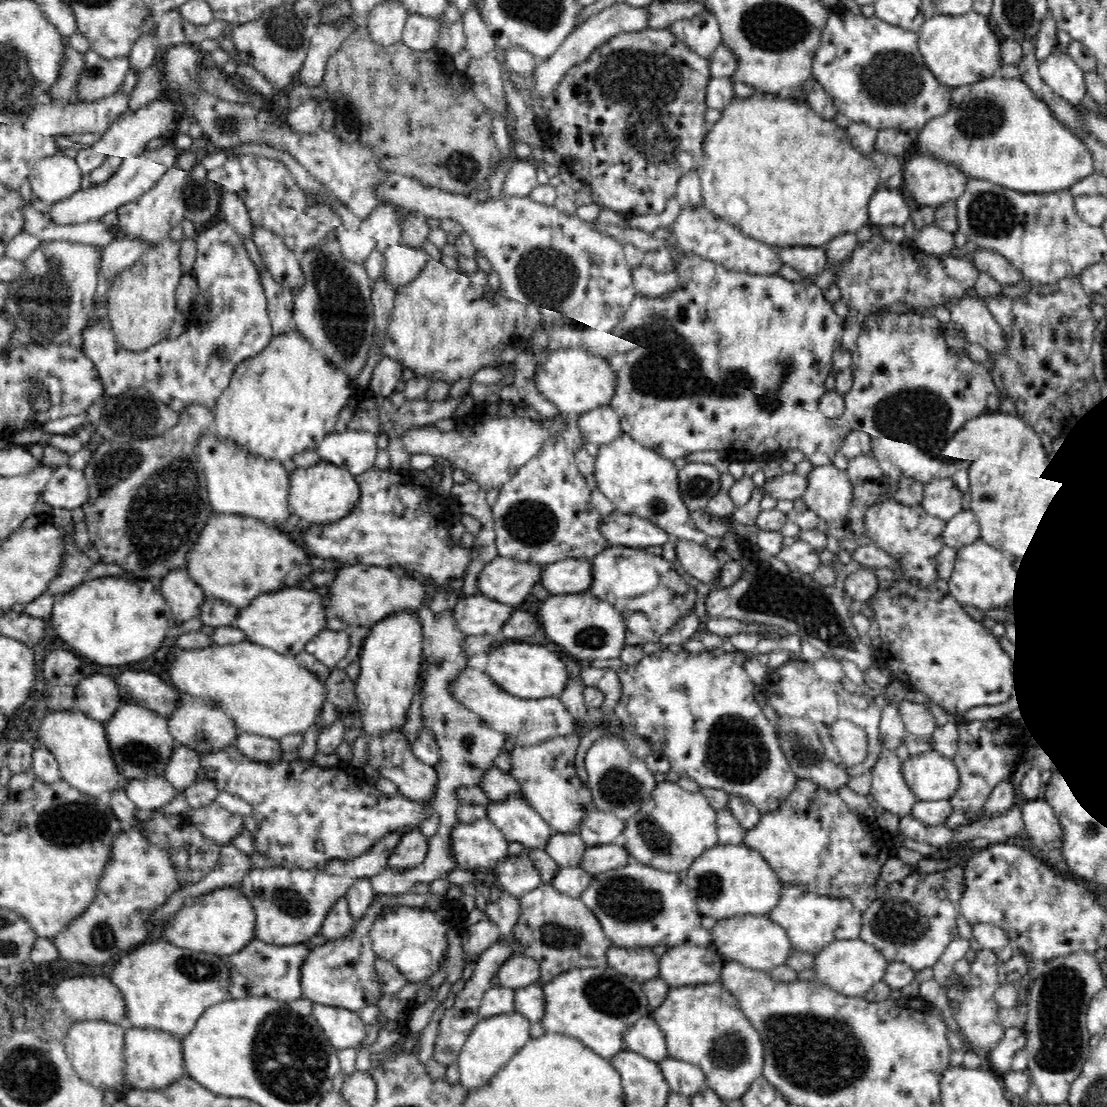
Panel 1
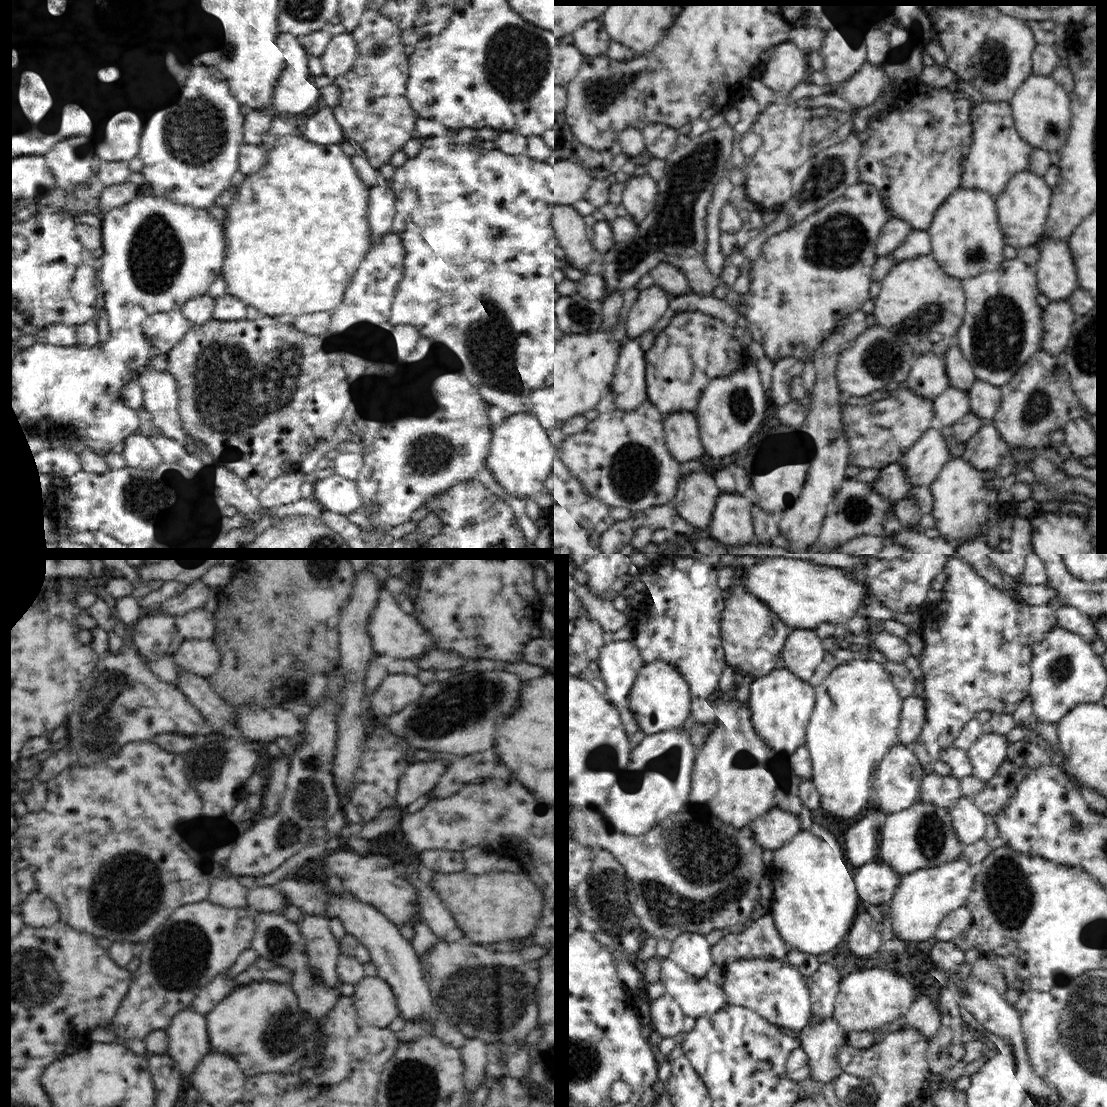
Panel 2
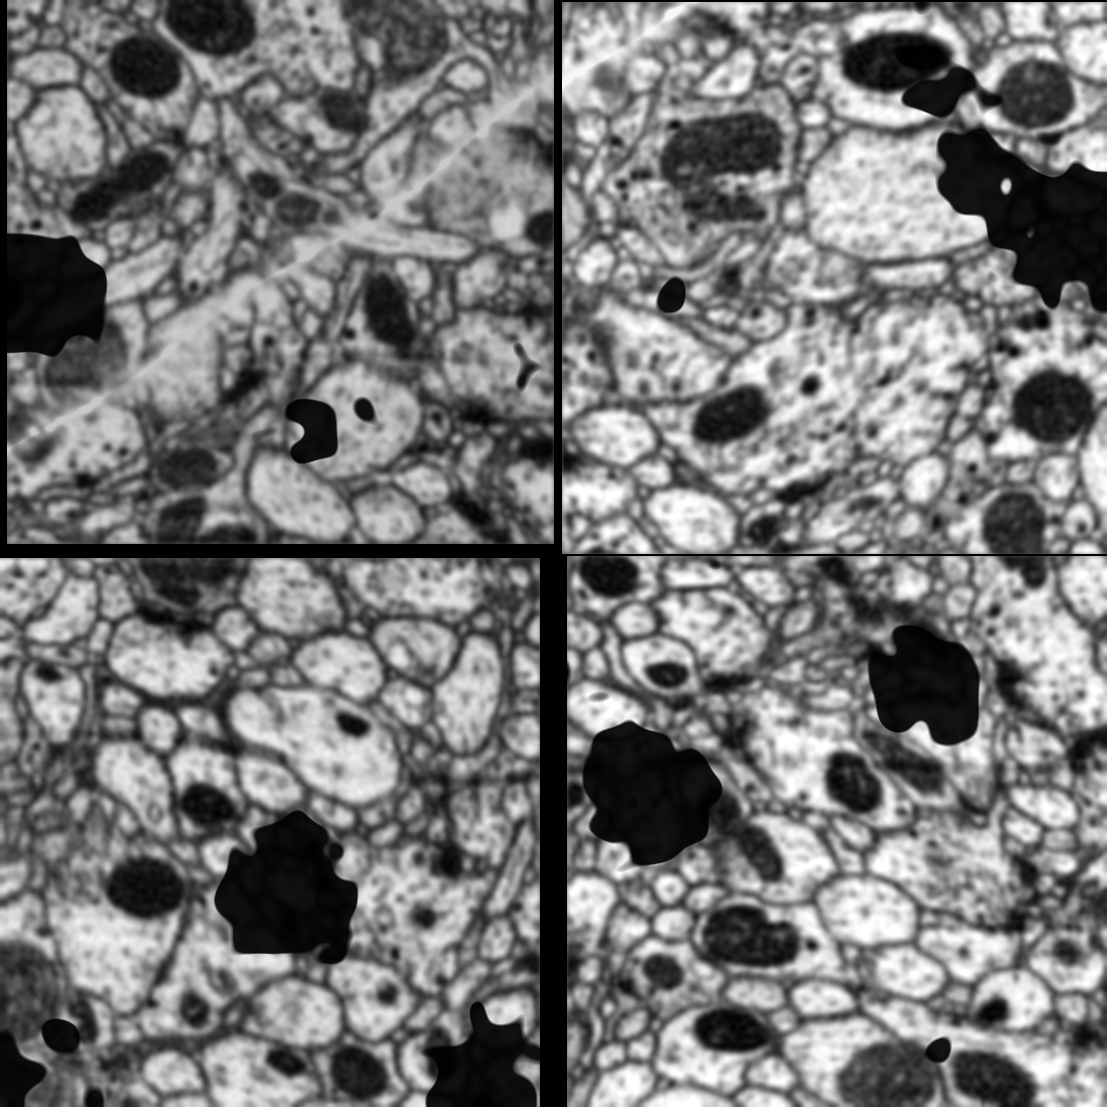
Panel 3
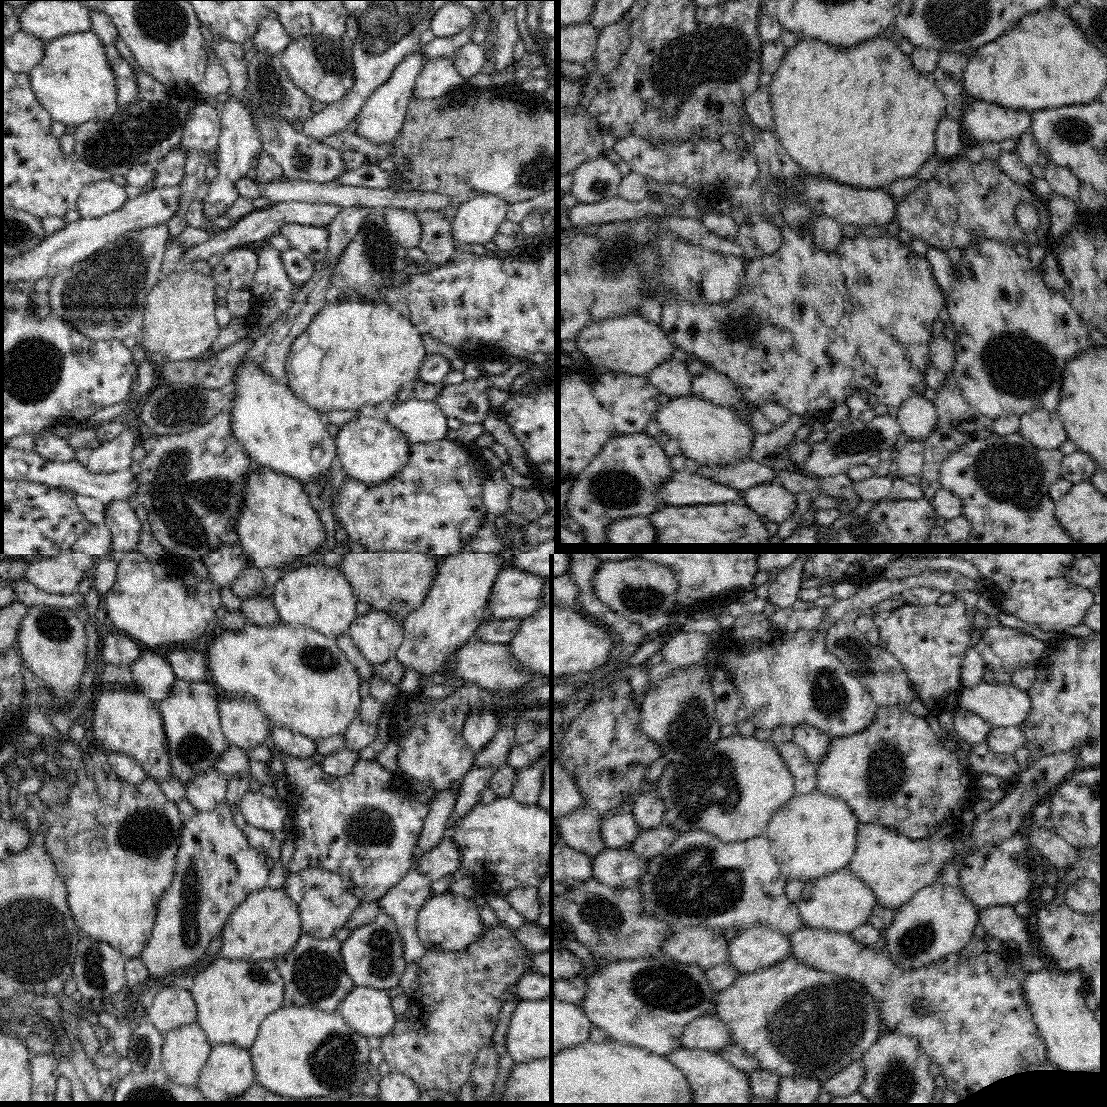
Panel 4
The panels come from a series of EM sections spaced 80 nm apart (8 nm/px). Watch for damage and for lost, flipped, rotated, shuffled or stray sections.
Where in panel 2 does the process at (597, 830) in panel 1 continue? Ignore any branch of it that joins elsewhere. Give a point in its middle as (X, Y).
(928, 377)

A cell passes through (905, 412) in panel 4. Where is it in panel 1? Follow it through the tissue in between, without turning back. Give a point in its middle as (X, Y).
(830, 494)

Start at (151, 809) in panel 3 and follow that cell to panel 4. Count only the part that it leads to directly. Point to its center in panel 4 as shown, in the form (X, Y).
(122, 719)

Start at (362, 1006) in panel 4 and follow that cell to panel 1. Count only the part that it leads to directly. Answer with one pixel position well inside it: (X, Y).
(342, 1027)

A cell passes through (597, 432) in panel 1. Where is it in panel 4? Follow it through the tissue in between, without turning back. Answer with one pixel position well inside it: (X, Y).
(672, 380)

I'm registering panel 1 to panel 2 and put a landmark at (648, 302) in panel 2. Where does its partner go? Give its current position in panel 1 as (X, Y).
(696, 555)

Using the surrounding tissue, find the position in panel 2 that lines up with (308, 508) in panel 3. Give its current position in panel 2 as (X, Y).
(651, 781)

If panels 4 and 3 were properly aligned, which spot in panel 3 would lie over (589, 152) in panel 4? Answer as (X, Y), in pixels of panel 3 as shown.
(590, 230)

